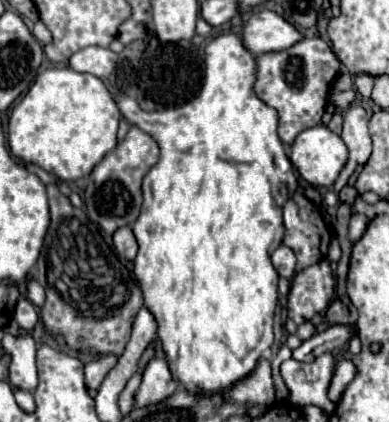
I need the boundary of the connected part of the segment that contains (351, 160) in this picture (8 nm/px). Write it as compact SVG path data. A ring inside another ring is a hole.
M352 105L344 113L344 131L340 137L348 147L348 161L346 161L344 169L340 171L336 183L332 185L334 193L338 193L348 183L348 177L354 173L354 169L358 165L364 165L370 157L372 143L370 143L370 135L368 135L368 117L360 105Z

